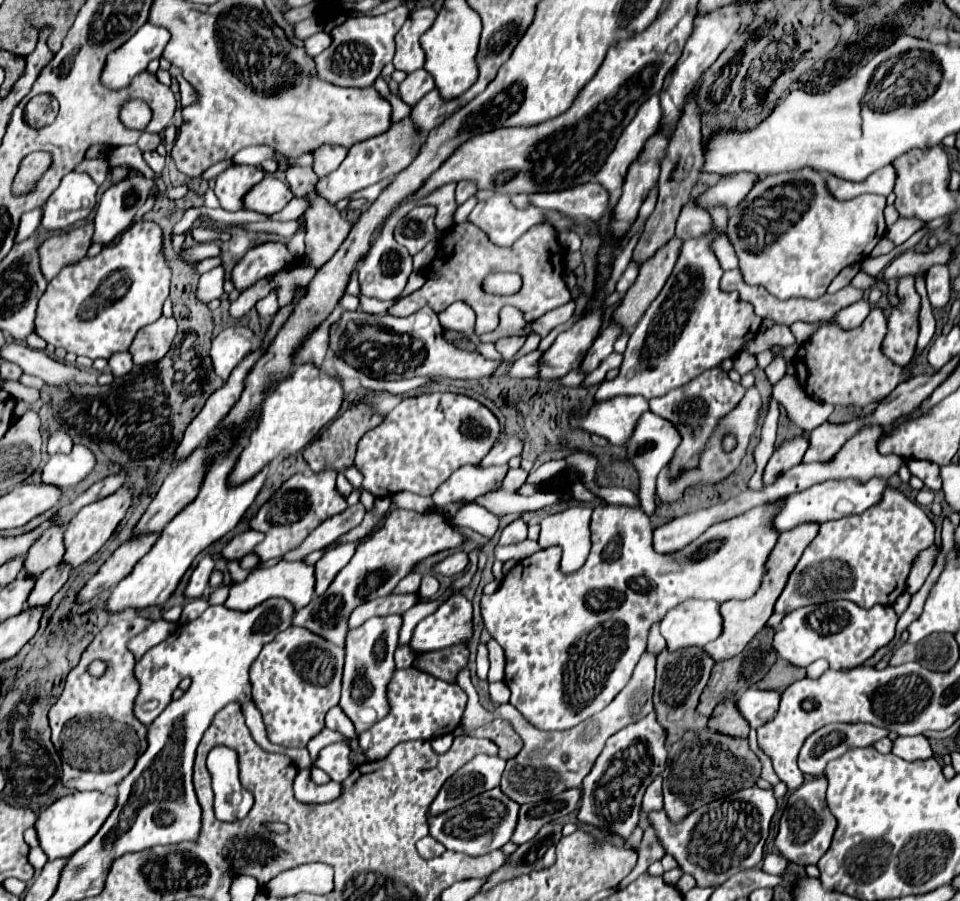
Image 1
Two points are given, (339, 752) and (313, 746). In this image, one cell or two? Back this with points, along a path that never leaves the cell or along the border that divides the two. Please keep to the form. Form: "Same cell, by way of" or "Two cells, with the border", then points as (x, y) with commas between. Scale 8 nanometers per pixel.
Two cells, with the border (314, 766), (321, 749), (331, 743), (343, 741), (350, 749)

